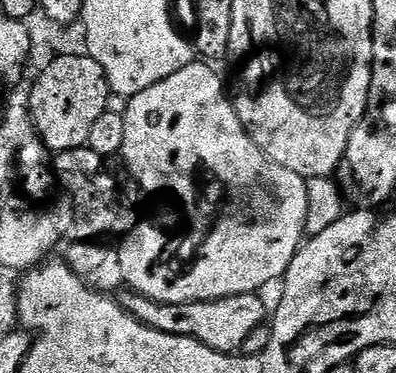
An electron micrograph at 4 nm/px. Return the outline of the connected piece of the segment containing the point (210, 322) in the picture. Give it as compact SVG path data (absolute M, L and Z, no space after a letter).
M125 290L118 302L124 310L130 312L142 325L170 333L174 337L190 337L202 345L227 355L240 351L242 341L254 333L254 329L265 326L270 311L264 308L259 294L235 295L214 301L186 301L185 303L159 303L135 291Z

